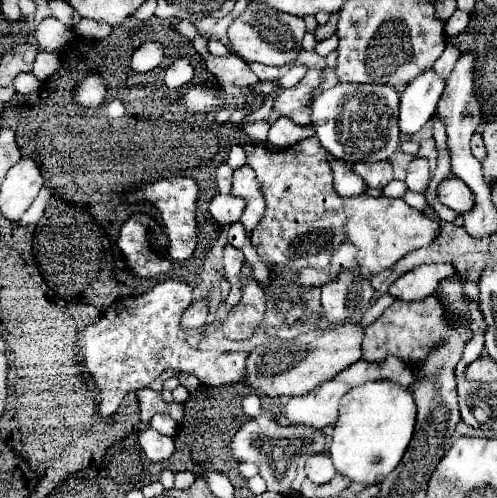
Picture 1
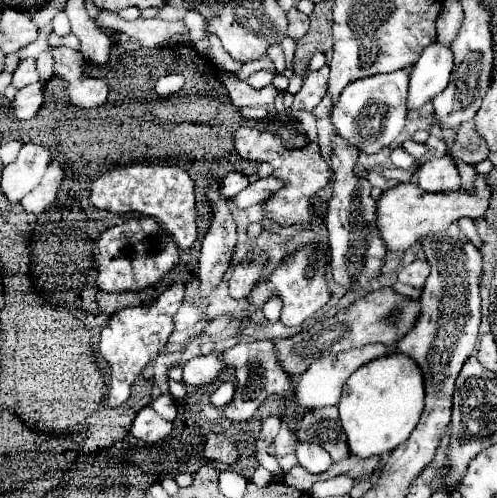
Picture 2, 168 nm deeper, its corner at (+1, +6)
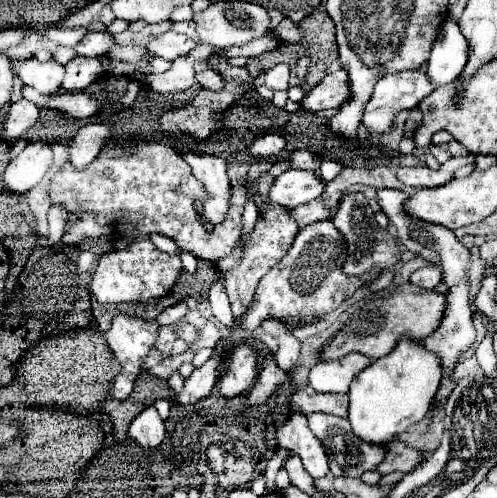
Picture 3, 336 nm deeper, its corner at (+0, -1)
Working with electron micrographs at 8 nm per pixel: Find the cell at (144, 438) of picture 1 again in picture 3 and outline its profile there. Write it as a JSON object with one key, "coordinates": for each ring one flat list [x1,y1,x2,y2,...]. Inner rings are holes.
{"coordinates":[[146,408,144,412,140,412,132,424,130,424,130,430,128,430,128,436,134,438,140,446,146,446,146,448,156,448,160,446,162,438,164,438,164,422,160,420,156,408]]}

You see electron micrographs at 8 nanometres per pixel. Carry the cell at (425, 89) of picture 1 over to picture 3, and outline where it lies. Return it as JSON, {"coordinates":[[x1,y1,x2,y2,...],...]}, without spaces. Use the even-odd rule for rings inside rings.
{"coordinates":[[446,20,434,42,426,72,434,86,448,84,458,78,468,62,468,42,462,36,462,30,456,20]]}

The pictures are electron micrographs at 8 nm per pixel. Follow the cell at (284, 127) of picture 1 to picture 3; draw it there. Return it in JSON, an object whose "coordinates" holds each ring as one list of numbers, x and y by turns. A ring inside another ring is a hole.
{"coordinates":[[204,70,204,72,196,72,196,82,200,86,206,88,222,88,224,80,220,78,220,74,216,70]]}

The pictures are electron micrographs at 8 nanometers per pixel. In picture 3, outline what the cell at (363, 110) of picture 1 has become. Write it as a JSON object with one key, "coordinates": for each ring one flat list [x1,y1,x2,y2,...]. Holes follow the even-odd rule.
{"coordinates":[[402,70,382,76,374,88,374,96,364,108,366,128,384,134,400,110,414,108,432,92,434,86,426,70]]}

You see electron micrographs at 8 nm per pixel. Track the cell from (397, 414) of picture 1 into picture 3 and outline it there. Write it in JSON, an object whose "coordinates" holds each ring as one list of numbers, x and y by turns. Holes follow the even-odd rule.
{"coordinates":[[402,336,396,348,364,368,350,386,350,414,356,436,370,444,384,444,398,438,412,424,424,418,442,380,442,358,424,348,422,342]]}

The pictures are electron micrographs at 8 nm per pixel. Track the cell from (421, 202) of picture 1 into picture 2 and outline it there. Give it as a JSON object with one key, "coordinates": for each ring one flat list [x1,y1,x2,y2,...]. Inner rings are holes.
{"coordinates":[[397,147,397,149,391,151,391,161,393,161,399,169,405,169,405,171,411,171,411,173,413,173,413,171,417,169,417,165,419,165,419,163,417,163,413,157,409,157,401,147]]}

